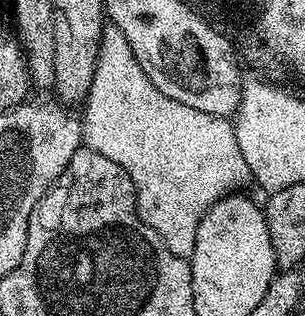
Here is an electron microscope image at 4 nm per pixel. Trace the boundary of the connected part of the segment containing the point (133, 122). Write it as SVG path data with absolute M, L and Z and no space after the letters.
M113 25L102 28L102 44L84 110L86 112L81 112L80 118L85 146L108 157L108 161L116 161L116 165L126 170L134 186L138 215L144 225L156 229L164 245L168 245L176 257L189 260L194 253L198 226L210 206L237 192L241 188L238 186L251 178L244 153L240 153L240 145L236 145L233 122L220 115L200 113L200 109L191 109L189 105L180 105L180 101L172 101L172 97L164 97L164 93L148 81L148 73L140 67L127 38Z

